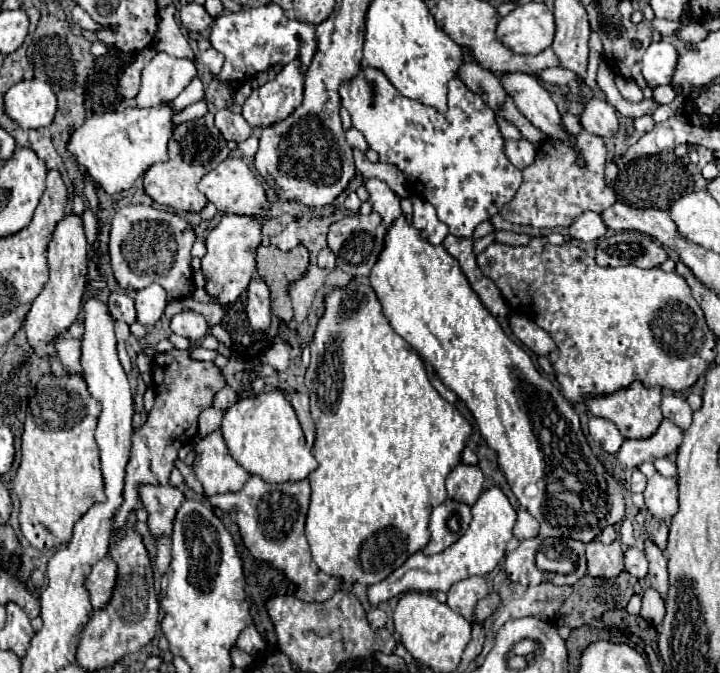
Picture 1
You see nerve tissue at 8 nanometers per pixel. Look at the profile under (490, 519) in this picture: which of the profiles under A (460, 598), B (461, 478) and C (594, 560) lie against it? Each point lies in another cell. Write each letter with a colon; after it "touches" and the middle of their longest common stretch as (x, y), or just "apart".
A: touches (465, 578)
B: touches (478, 497)
C: apart

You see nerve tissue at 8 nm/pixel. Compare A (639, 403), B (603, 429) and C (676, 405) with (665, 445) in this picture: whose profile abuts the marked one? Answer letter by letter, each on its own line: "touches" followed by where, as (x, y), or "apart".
A: touches (647, 436)
B: touches (620, 447)
C: touches (673, 423)

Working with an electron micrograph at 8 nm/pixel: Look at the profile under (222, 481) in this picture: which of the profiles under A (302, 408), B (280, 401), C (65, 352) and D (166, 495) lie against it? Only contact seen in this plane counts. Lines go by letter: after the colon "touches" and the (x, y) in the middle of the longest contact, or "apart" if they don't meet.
A: apart
B: touches (230, 454)
C: apart
D: apart

